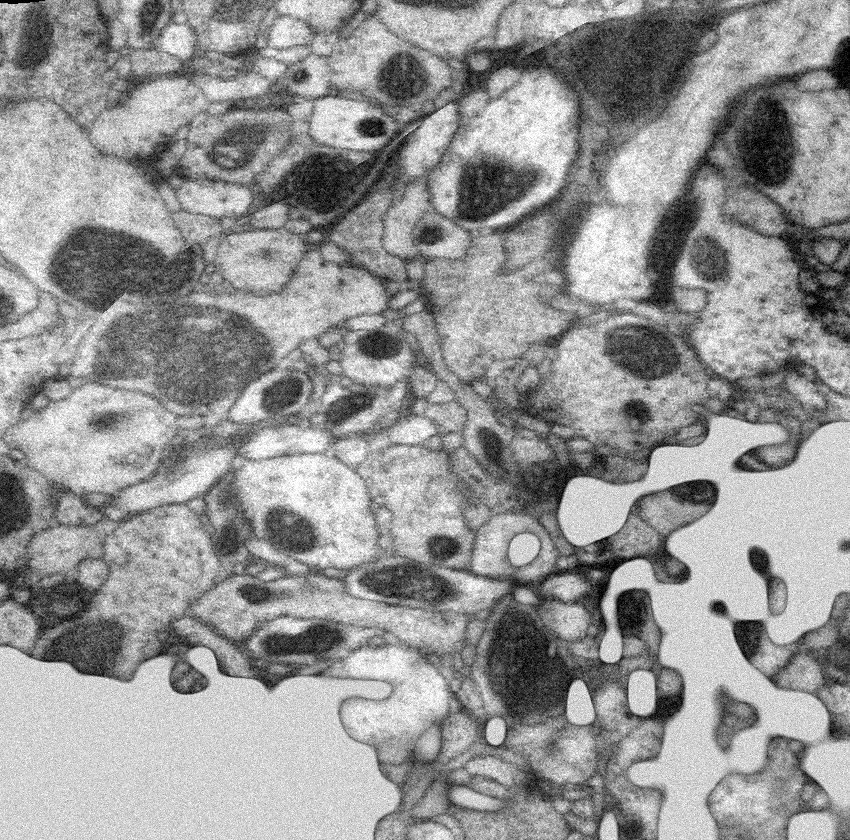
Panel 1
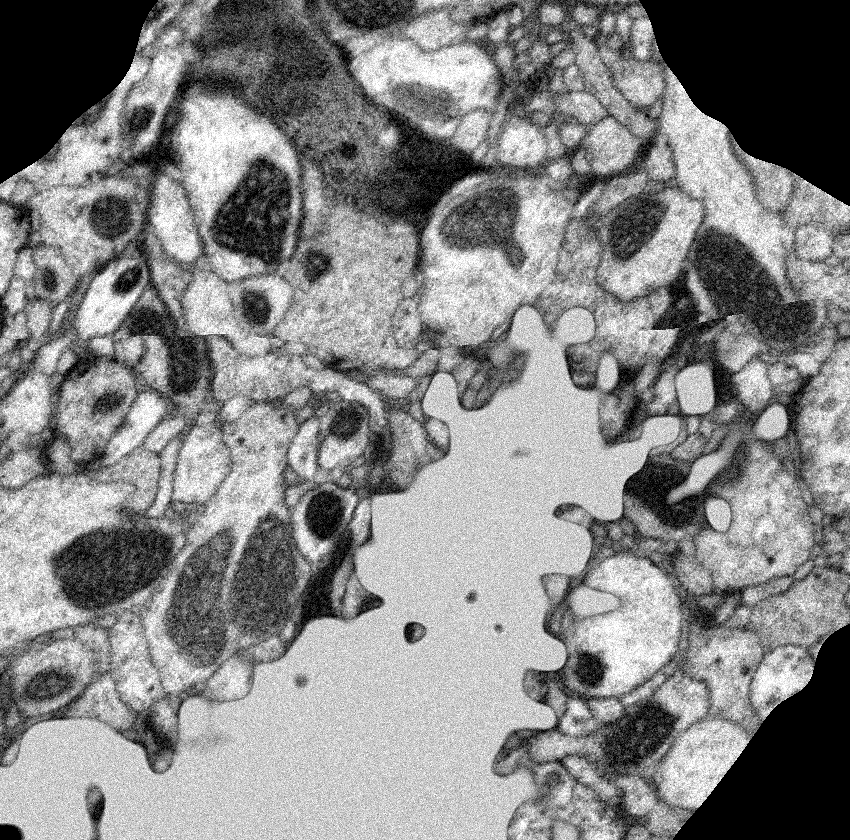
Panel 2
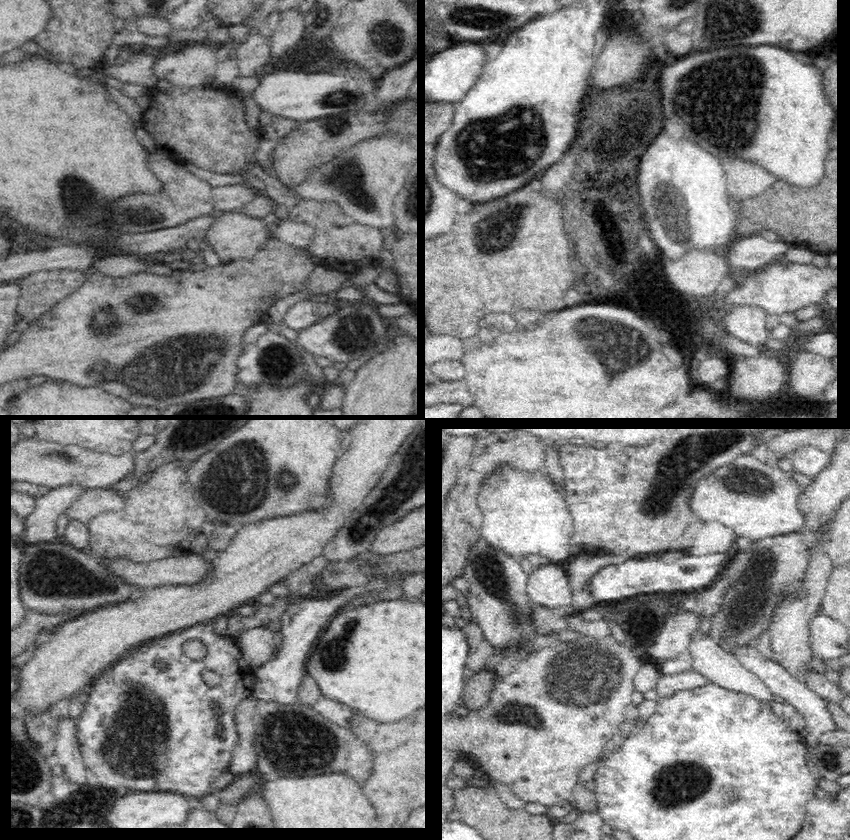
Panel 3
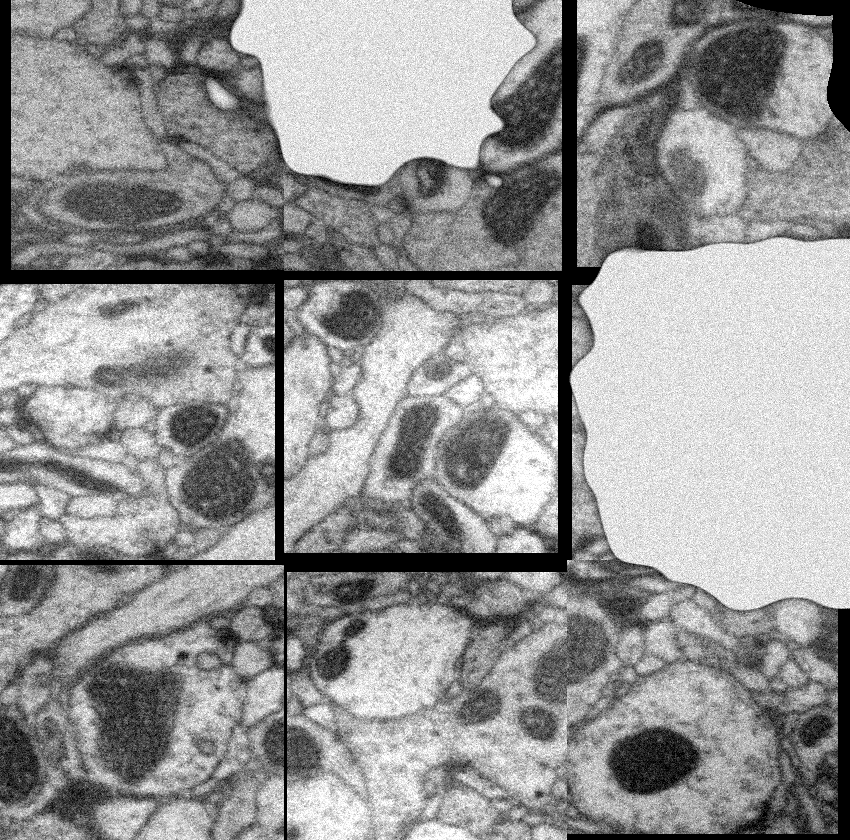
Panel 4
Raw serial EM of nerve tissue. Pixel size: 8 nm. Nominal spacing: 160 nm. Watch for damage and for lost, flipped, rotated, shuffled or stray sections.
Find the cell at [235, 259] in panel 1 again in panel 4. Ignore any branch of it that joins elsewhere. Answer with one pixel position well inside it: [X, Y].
[250, 216]

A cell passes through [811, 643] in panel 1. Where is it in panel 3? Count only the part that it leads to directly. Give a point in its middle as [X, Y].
[829, 638]

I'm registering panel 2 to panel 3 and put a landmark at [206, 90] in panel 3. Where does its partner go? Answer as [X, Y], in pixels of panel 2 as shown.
[53, 393]

